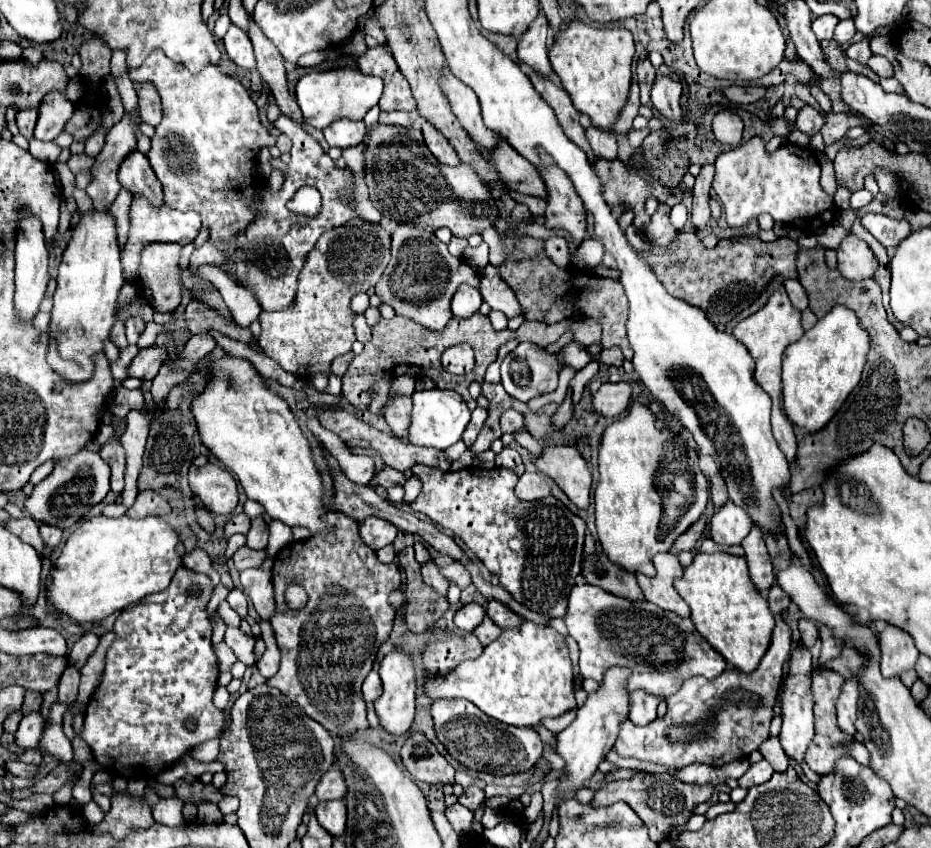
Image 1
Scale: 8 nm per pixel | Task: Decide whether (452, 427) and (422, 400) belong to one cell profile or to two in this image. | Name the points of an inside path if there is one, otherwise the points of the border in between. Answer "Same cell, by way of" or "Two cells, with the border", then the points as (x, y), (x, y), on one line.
Same cell, by way of (439, 411)

